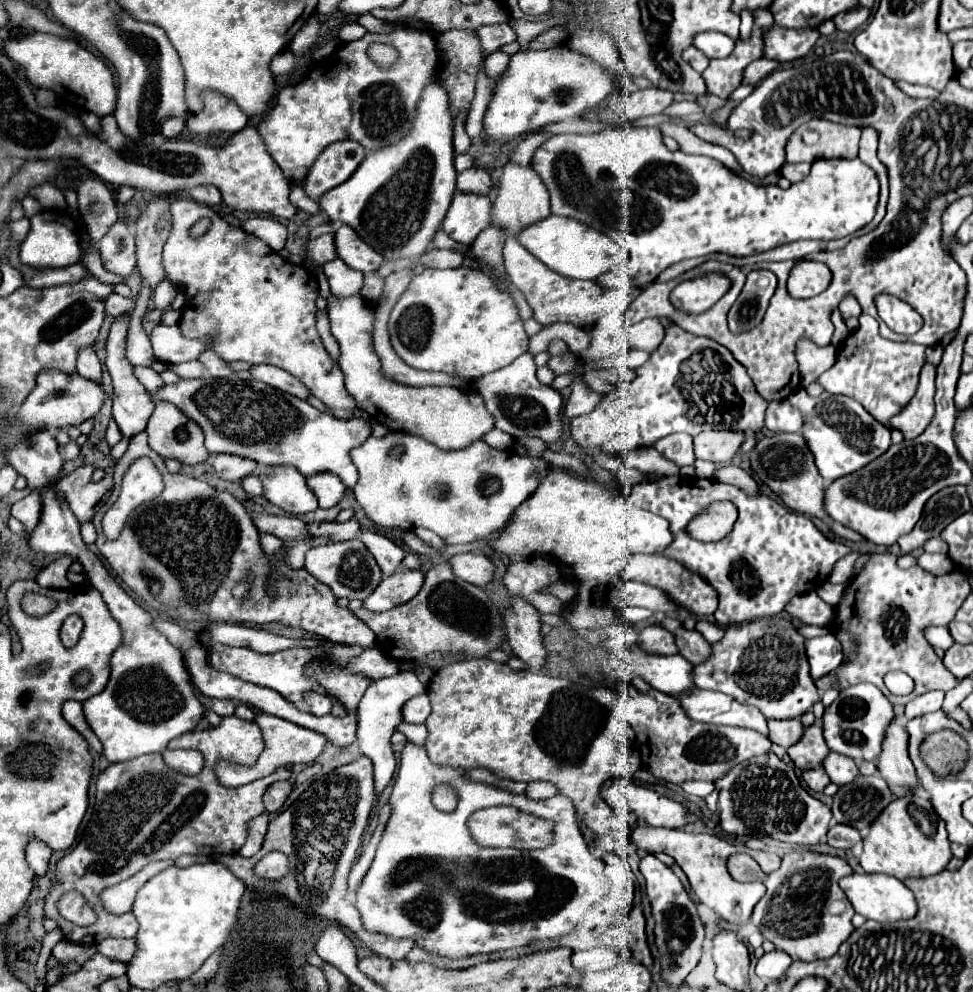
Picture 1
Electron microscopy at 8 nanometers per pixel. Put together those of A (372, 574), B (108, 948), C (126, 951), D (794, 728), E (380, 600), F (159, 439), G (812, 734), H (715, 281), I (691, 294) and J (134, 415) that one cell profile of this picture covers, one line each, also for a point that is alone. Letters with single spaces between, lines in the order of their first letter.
A
B C
D
E
F
G
H I
J

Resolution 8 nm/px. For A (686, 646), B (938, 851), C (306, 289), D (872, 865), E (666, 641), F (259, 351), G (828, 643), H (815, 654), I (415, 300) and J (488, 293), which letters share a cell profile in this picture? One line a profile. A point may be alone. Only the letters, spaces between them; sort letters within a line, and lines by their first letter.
A
B D
C F
E
G H
I J

